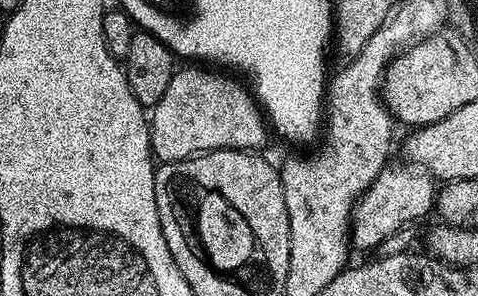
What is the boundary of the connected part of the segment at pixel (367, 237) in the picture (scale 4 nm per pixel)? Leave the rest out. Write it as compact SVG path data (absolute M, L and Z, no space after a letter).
M388 165L379 174L376 182L360 196L355 204L355 213L351 215L349 242L359 250L374 251L385 240L403 226L418 223L418 218L429 215L435 208L436 183L426 170L414 165Z

